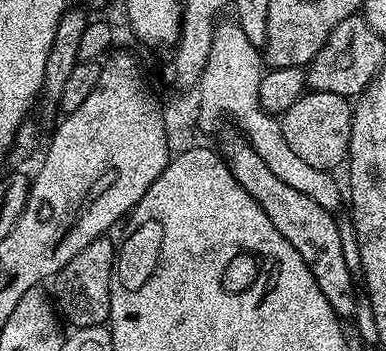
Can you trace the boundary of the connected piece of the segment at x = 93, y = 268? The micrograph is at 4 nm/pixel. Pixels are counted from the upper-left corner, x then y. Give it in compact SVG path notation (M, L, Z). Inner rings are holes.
M101 238L90 242L86 250L78 250L62 270L50 281L50 296L65 321L69 320L72 328L89 328L108 324L110 314L110 282L112 281L112 264L116 260L116 248Z

